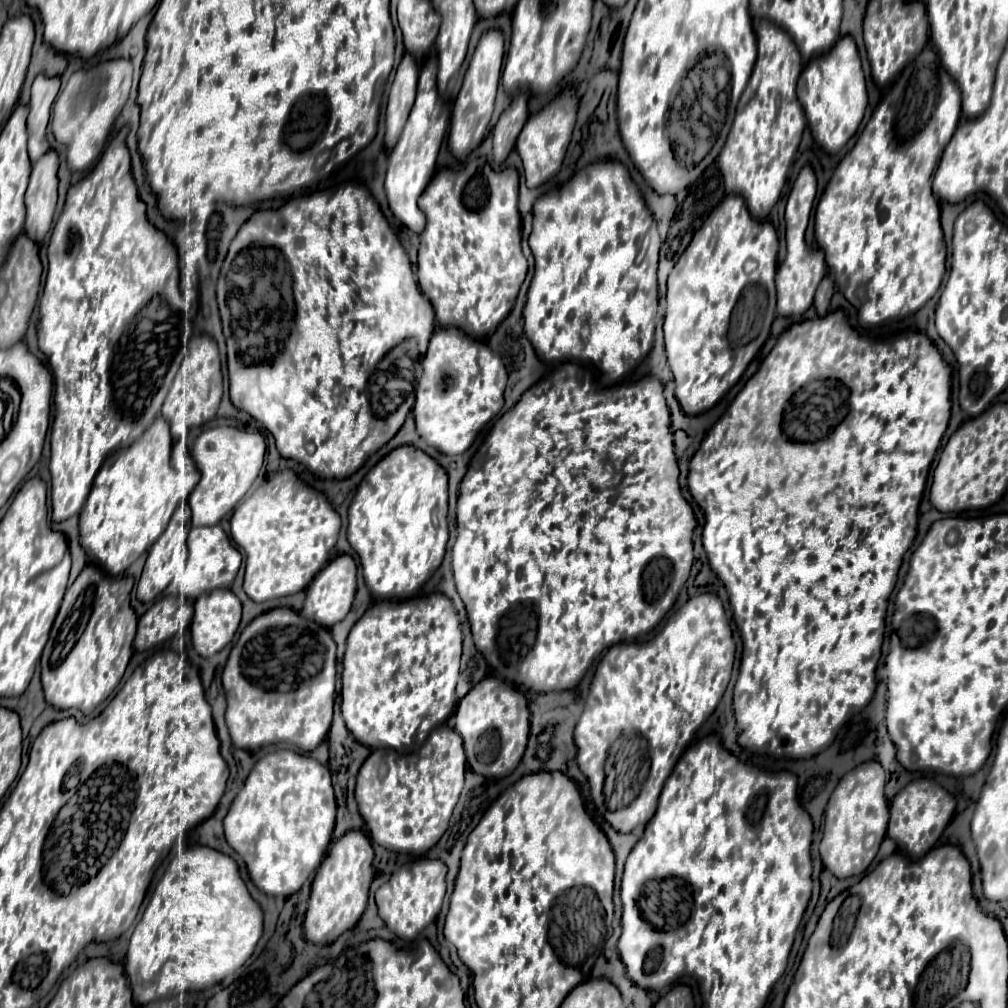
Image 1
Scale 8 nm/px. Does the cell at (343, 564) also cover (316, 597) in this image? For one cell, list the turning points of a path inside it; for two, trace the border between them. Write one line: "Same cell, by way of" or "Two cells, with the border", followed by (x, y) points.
Same cell, by way of (316, 588)

